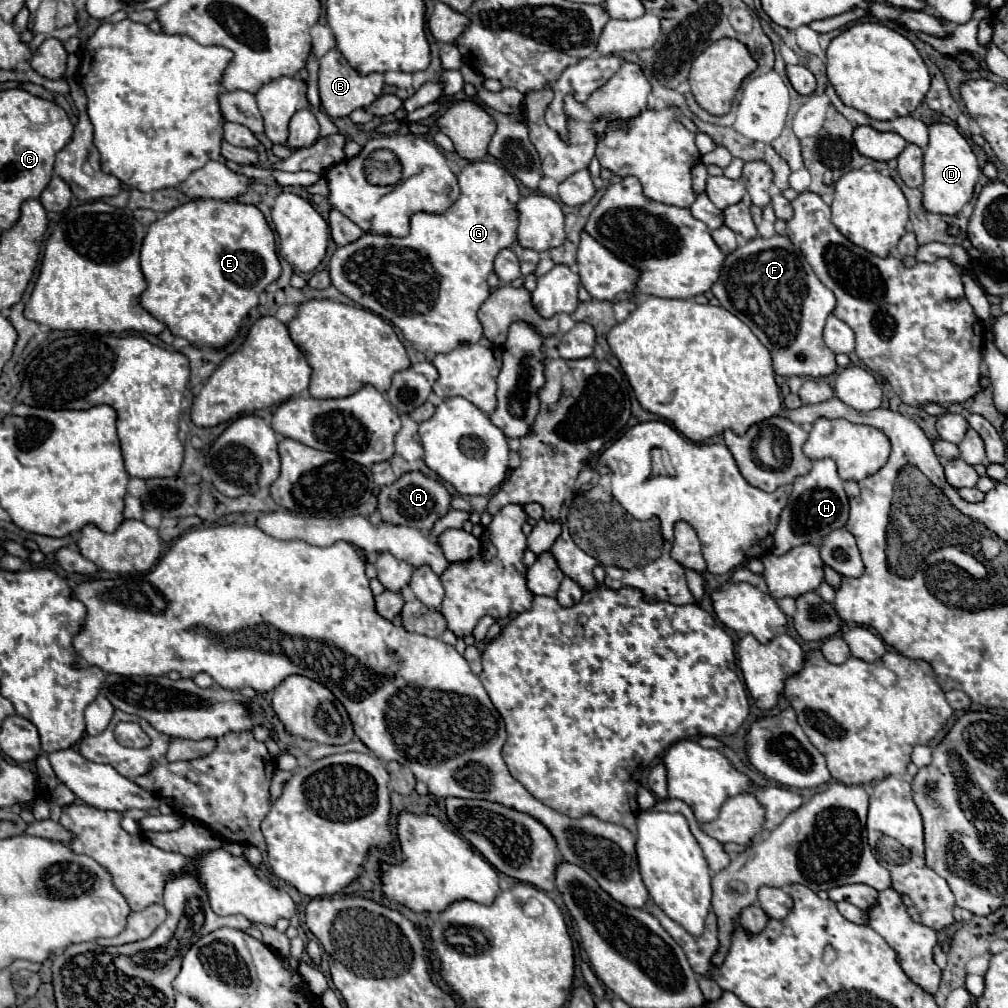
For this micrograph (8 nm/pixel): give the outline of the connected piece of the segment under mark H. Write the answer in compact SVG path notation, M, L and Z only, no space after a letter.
M819 459L813 461L813 469L803 475L801 479L795 479L793 491L789 495L787 507L781 513L777 531L775 531L775 555L785 555L793 547L801 543L819 543L825 539L831 531L845 525L849 515L849 497L845 495L843 481L837 475L837 467L831 459Z

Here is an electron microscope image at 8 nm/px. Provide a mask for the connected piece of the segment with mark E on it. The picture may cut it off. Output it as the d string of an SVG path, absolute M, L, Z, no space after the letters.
M195 199L189 203L183 203L175 209L171 209L163 221L157 219L155 223L151 223L145 239L143 239L143 247L141 247L141 271L147 279L147 289L141 295L141 305L161 323L165 323L169 327L169 331L175 337L185 337L187 341L191 341L193 345L201 347L223 347L227 341L231 341L239 329L239 323L247 317L247 313L259 305L259 295L265 291L265 287L273 281L277 281L277 277L281 275L281 265L277 259L277 251L275 251L275 237L273 231L267 225L265 215L255 207L255 205L245 205L239 201L219 201L219 199Z

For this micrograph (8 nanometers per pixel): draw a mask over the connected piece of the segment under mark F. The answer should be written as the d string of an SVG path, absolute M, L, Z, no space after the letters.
M777 233L769 239L757 235L755 239L737 247L733 253L729 253L725 257L723 267L721 267L721 275L713 283L711 291L719 299L721 307L725 307L729 313L739 317L757 335L757 339L769 349L769 353L773 357L773 369L777 375L825 377L837 369L835 353L821 339L825 319L835 307L835 295L819 281L819 277L815 275L815 271L807 263L801 249L795 247L787 235Z

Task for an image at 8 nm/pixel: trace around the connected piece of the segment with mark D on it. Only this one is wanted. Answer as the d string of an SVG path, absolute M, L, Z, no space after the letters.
M931 123L929 127L929 145L925 149L923 159L923 205L927 211L933 213L959 213L965 203L971 201L973 189L977 183L977 177L981 173L981 167L977 163L977 157L969 145L969 141L959 133L959 129L951 123Z

